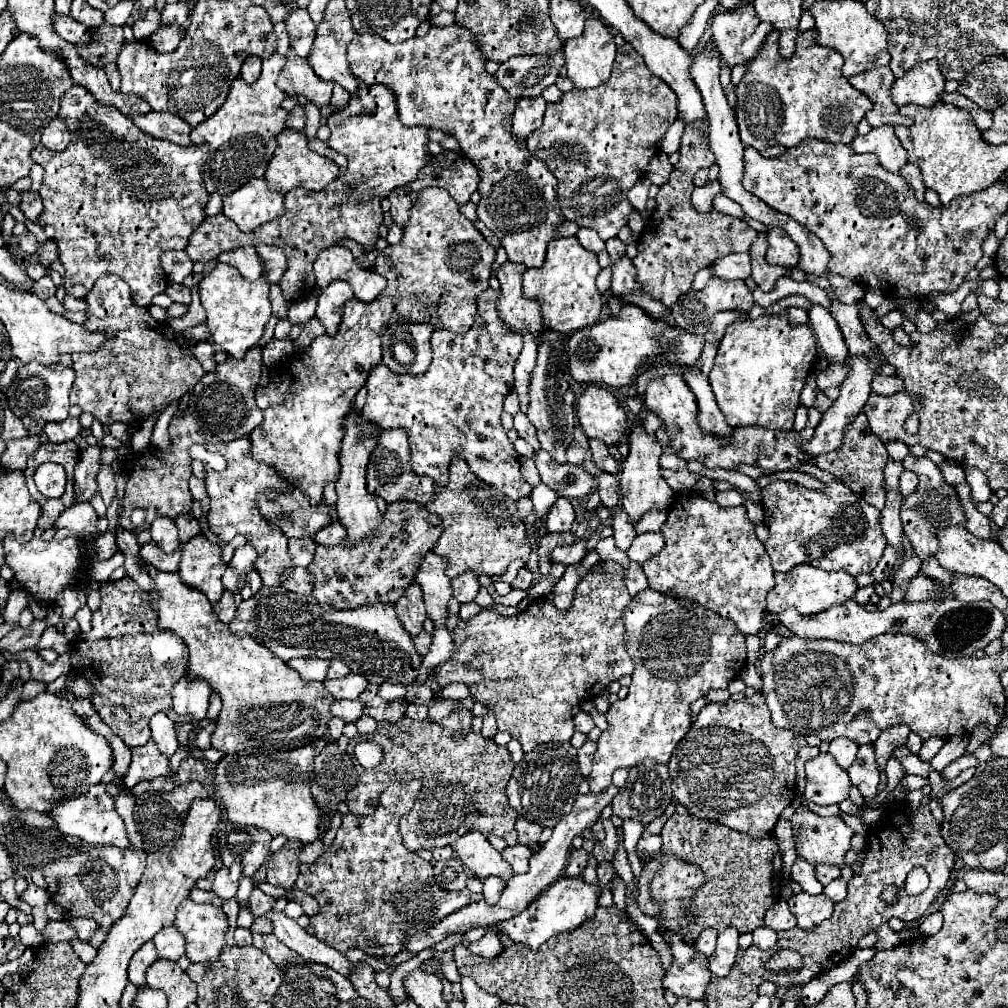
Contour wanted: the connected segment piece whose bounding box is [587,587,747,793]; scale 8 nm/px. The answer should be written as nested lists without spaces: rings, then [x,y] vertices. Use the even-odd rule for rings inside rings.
[[[651,587],[637,593],[623,613],[625,623],[625,647],[627,655],[635,663],[633,681],[629,685],[629,695],[623,701],[611,705],[607,713],[609,727],[601,733],[597,741],[597,755],[593,759],[593,771],[587,777],[591,791],[599,793],[611,785],[611,775],[615,769],[633,767],[643,759],[653,759],[655,763],[667,763],[675,745],[687,735],[691,725],[689,705],[705,697],[713,689],[727,689],[729,681],[739,675],[739,669],[747,663],[747,649],[745,649],[745,635],[735,627],[733,621],[723,619],[721,615],[707,611],[699,603],[677,597],[665,597],[663,593],[653,591]]]

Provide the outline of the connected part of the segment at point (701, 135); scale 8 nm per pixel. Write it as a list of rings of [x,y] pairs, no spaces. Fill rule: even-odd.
[[[701,119],[701,123],[685,125],[679,149],[681,159],[677,167],[673,167],[669,181],[659,189],[655,197],[657,209],[651,213],[649,223],[645,225],[641,239],[637,243],[637,257],[635,257],[637,261],[633,259],[639,289],[667,307],[671,307],[683,293],[691,289],[693,277],[699,269],[713,265],[717,259],[729,253],[749,251],[749,247],[757,241],[759,235],[755,229],[751,229],[745,221],[737,217],[719,213],[715,209],[699,213],[691,205],[691,193],[695,189],[693,175],[701,167],[711,167],[715,163],[713,151],[709,147],[707,129],[709,129],[707,119]]]

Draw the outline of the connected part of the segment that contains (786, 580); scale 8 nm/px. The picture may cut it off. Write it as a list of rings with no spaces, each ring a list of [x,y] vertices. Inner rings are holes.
[[[797,565],[789,573],[775,573],[775,587],[767,593],[767,611],[781,613],[787,609],[797,609],[803,613],[819,613],[831,605],[841,605],[851,599],[857,591],[855,577],[845,573],[831,573],[811,565]]]

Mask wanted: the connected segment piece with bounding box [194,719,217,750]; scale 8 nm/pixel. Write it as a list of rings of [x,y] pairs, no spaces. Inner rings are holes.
[[[217,719],[209,721],[207,727],[199,732],[194,742],[197,748],[205,750],[207,747],[211,747],[211,731],[215,729],[215,725],[217,725]]]

